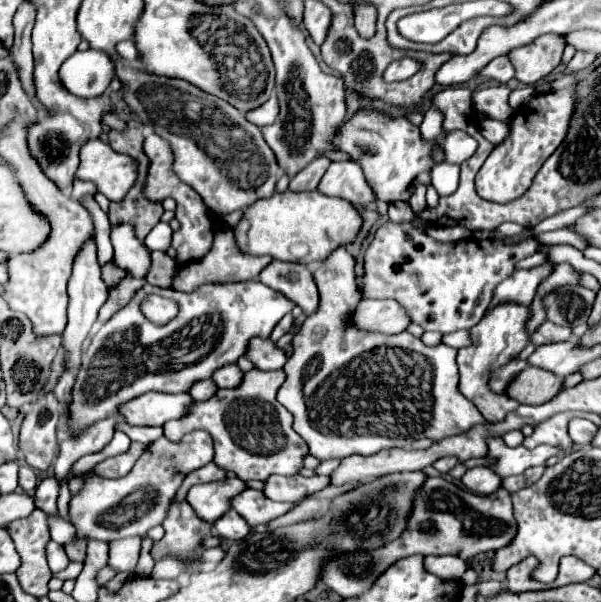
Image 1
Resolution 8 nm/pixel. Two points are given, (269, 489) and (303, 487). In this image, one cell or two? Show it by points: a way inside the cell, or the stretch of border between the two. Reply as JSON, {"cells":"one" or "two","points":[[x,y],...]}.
{"cells":"one","points":[[286,492]]}

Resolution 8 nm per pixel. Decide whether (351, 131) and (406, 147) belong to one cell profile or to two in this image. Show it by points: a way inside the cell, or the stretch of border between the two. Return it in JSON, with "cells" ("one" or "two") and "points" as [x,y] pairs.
{"cells":"one","points":[[389,145],[397,137]]}

